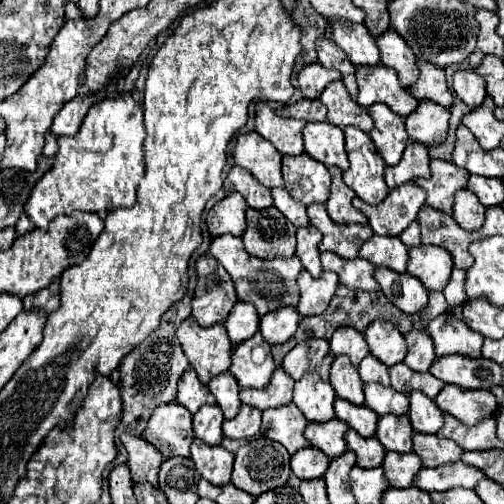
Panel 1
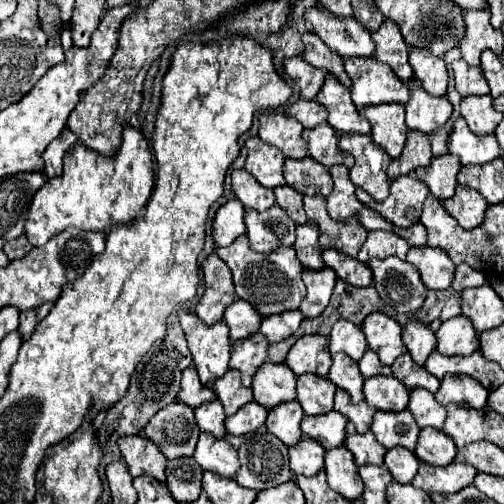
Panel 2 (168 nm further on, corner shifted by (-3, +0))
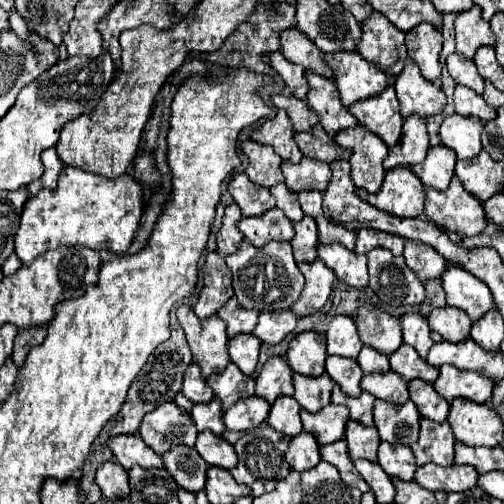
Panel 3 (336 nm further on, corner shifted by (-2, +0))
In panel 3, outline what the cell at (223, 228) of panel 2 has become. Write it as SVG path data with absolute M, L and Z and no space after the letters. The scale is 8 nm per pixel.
M237 204L227 206L225 216L223 216L223 226L221 226L219 234L217 234L217 252L223 254L223 256L229 256L235 250L239 250L239 244L243 240L243 234L237 228L239 218L241 218L239 206Z

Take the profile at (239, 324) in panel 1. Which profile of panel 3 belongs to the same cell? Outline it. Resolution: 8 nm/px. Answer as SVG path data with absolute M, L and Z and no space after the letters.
M233 296L233 298L217 312L217 316L227 324L227 334L229 334L229 338L233 338L233 336L239 334L239 332L245 332L245 334L253 332L253 328L257 326L257 316L259 316L259 312L247 310L247 308L239 306L237 298Z

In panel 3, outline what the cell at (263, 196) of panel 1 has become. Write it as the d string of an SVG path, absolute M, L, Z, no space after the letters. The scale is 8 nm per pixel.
M237 174L229 182L229 192L239 204L243 216L259 216L275 206L275 200L267 188L253 184L247 174Z

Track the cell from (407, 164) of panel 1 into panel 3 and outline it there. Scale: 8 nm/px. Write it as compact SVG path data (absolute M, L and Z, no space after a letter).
M411 114L403 120L403 134L401 140L389 148L389 154L383 162L385 170L397 168L397 166L413 166L425 160L429 150L429 136L423 118L417 114Z

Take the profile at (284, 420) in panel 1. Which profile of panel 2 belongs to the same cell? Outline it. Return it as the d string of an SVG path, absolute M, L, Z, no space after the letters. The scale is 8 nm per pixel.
M296 400L282 402L280 406L274 406L268 412L266 428L290 448L290 446L296 446L304 436L300 430L302 418L304 418L304 412Z

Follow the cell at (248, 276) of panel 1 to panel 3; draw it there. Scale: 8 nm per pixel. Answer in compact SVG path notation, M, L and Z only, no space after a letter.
M247 240L241 242L241 248L225 258L233 274L233 290L241 306L253 310L283 310L299 298L305 278L297 268L289 242L269 242L263 248L251 246Z

